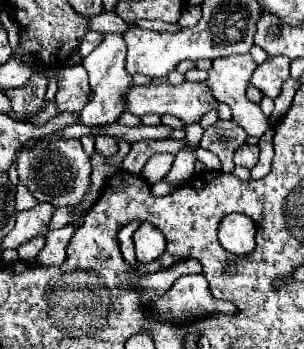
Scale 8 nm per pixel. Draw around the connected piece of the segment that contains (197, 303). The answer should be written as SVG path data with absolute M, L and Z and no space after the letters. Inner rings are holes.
M192 274L178 278L172 288L148 308L148 318L164 322L190 322L212 314L212 310L222 314L238 312L232 302L212 300L204 274Z

